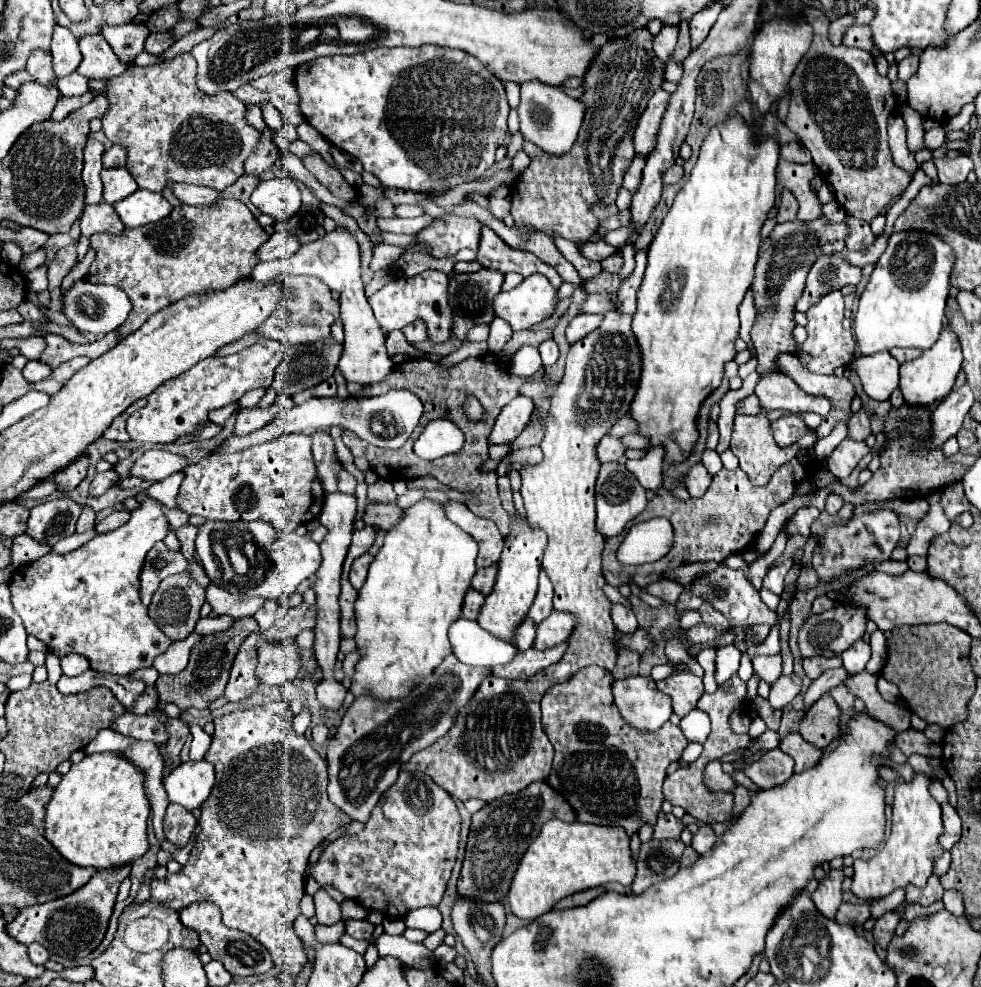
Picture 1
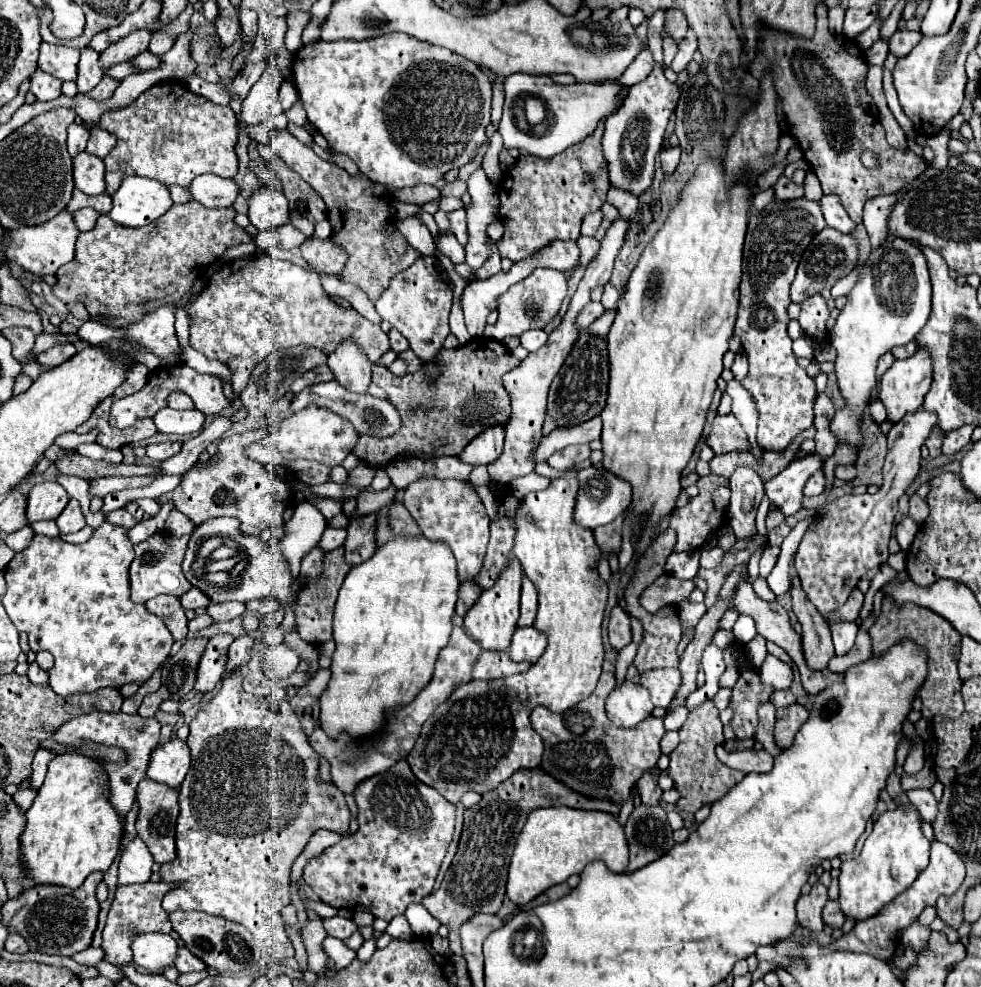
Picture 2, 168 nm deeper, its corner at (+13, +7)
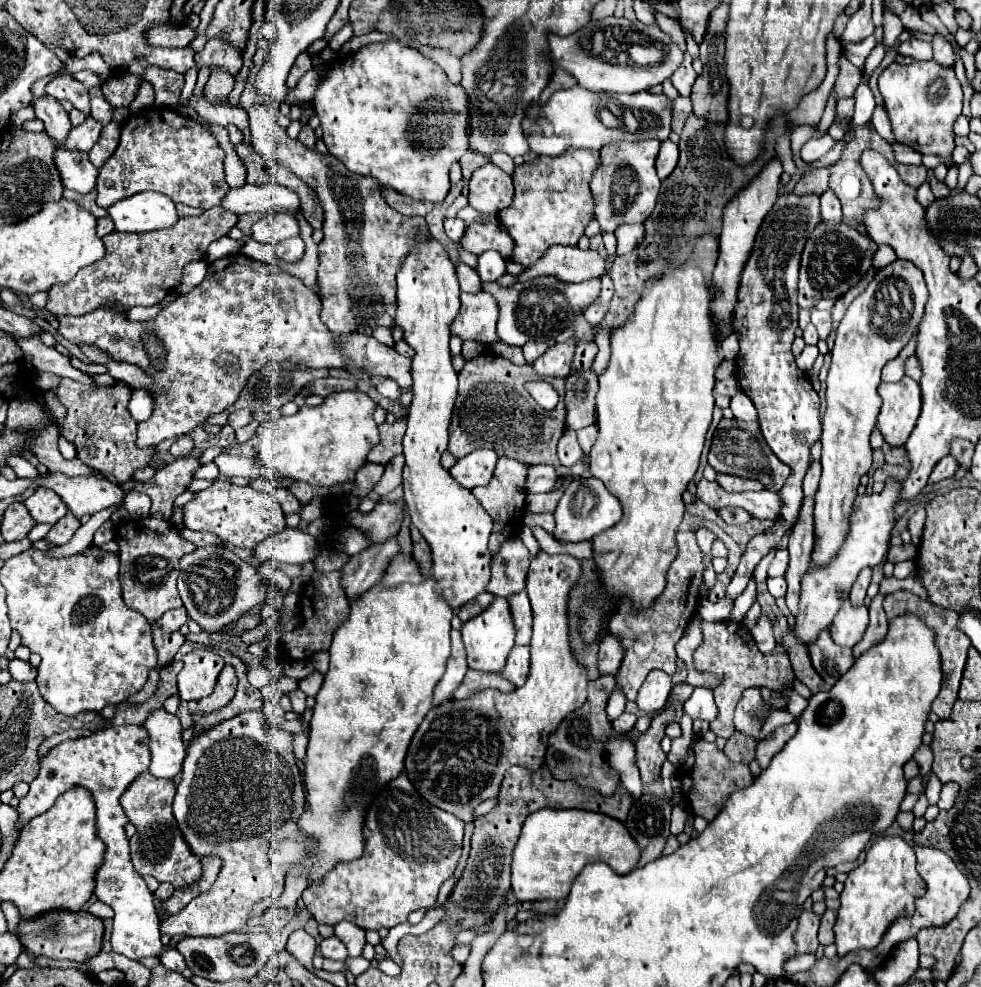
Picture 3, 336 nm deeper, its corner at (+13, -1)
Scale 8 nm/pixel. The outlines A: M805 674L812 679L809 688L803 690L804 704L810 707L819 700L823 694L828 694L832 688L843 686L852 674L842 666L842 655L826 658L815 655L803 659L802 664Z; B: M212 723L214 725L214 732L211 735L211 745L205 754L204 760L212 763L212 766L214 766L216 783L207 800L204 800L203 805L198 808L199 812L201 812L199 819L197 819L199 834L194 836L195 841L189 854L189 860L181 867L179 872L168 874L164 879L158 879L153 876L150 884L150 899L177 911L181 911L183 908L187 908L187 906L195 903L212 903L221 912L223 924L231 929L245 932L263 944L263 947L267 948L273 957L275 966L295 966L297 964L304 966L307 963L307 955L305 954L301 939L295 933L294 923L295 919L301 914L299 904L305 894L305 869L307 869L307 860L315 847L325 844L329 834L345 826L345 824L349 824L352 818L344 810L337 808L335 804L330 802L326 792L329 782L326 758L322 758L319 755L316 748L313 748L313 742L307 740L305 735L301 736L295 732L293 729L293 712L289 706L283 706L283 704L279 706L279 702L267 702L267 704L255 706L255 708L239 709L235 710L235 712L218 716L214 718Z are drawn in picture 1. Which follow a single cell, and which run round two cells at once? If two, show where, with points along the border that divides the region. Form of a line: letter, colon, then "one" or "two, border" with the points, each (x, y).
A: two, border (841, 665), (826, 669), (813, 680)
B: one

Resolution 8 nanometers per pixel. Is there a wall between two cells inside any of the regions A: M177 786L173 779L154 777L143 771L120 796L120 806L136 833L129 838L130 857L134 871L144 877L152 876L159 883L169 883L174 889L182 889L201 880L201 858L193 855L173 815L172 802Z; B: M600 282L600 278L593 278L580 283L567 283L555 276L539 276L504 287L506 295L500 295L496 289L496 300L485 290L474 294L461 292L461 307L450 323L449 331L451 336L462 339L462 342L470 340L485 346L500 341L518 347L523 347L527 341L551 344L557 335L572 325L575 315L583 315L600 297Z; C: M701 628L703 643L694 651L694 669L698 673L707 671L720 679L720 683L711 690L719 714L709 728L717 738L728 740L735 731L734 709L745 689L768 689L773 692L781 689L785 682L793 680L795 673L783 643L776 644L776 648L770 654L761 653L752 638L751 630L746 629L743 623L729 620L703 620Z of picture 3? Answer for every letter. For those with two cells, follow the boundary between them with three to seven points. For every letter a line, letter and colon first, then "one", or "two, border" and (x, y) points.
A: one
B: two, border (495, 300), (498, 314), (496, 331), (501, 340)
C: one

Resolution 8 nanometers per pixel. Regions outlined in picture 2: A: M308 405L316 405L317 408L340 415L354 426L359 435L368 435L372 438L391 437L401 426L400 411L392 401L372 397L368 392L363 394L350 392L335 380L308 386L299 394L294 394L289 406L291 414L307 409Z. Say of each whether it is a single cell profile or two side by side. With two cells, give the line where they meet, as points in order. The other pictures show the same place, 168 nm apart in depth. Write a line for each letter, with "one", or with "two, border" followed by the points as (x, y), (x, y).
A: one

